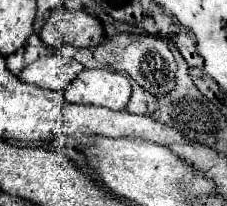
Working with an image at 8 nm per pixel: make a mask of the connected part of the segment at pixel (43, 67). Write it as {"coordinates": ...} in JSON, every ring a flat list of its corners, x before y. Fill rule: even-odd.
{"coordinates":[[52,54,38,58,30,66,26,66,18,78,26,84,36,84,50,90,64,90,70,84,70,80,74,80,74,76,78,76,82,70,84,66,74,58]]}

